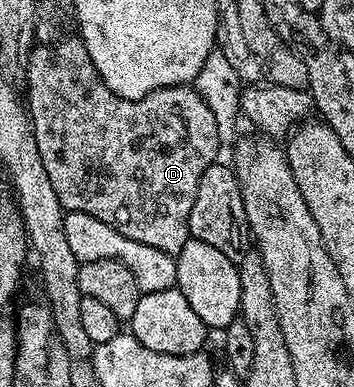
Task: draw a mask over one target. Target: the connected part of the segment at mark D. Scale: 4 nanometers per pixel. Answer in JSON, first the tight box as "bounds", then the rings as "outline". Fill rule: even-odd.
{"bounds":[23,35,222,259],"outline":[[[70,35],[62,38],[53,44],[38,44],[33,52],[29,54],[24,62],[25,69],[25,93],[23,89],[23,101],[27,106],[29,115],[29,123],[33,127],[35,135],[35,147],[39,147],[39,159],[43,159],[43,171],[47,171],[47,179],[51,179],[51,187],[55,187],[55,195],[59,195],[59,203],[61,208],[71,213],[82,213],[83,215],[91,215],[95,219],[99,219],[103,223],[107,223],[107,227],[115,227],[115,231],[119,231],[119,235],[127,235],[127,239],[135,239],[135,243],[147,243],[147,247],[159,247],[159,251],[163,251],[167,255],[171,255],[176,259],[179,251],[183,251],[183,243],[187,243],[191,238],[189,235],[189,220],[191,219],[191,206],[195,203],[195,191],[199,191],[199,179],[203,175],[203,171],[207,171],[207,167],[211,167],[218,160],[217,147],[222,144],[219,137],[219,131],[216,130],[215,116],[212,115],[210,107],[189,85],[172,85],[166,89],[156,89],[147,95],[143,95],[139,99],[132,101],[131,99],[123,99],[119,95],[115,95],[115,91],[111,91],[107,87],[107,83],[103,83],[103,79],[99,75],[99,71],[95,71],[95,63],[91,63],[91,55],[87,55],[87,47],[82,43],[80,36]]]}

